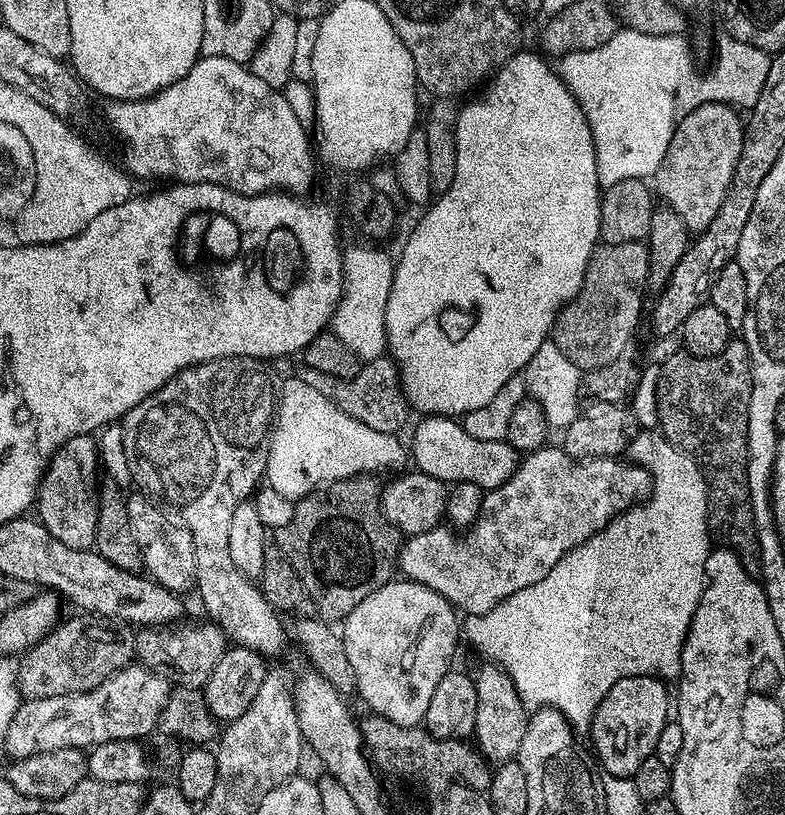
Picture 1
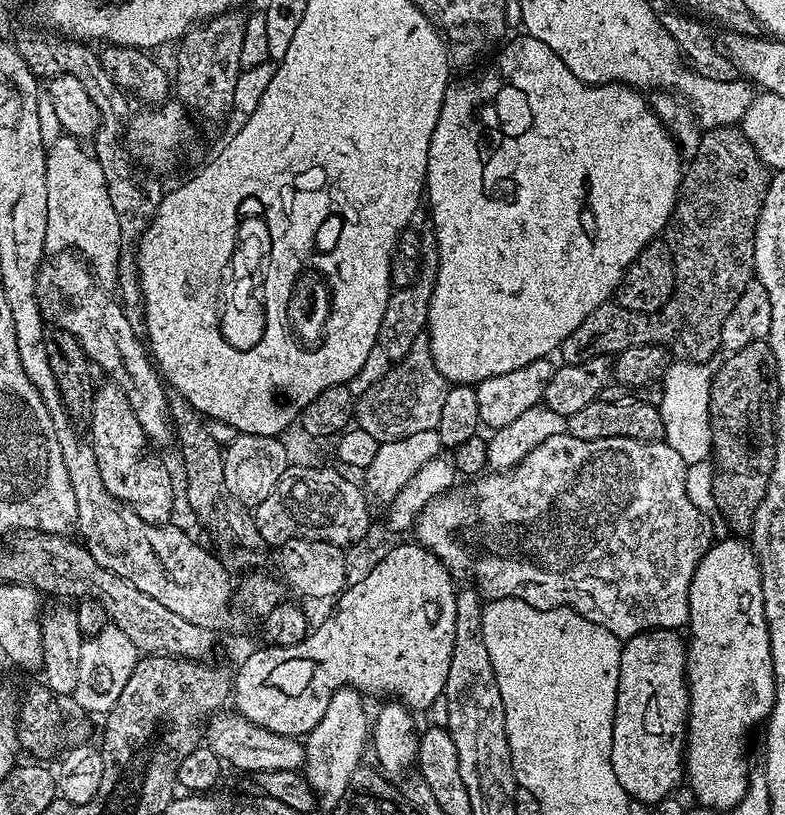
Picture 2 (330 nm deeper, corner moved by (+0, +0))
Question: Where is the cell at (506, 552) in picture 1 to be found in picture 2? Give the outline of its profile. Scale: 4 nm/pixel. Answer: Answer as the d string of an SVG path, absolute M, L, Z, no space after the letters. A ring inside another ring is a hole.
M559 432L546 438L542 446L534 446L534 450L530 450L530 454L526 454L526 458L519 460L514 467L481 475L475 481L476 488L468 488L465 492L453 490L434 498L415 522L414 540L423 548L429 548L448 567L453 577L473 576L476 579L474 587L485 601L513 596L516 600L525 600L538 610L571 610L577 616L585 616L591 624L610 630L610 634L614 634L622 642L639 632L649 632L652 628L680 630L688 622L688 595L694 570L710 547L710 539L704 533L704 520L696 509L697 501L687 494L686 480L687 467L681 455L665 442L645 442L630 438L583 440L574 438L568 432Z

